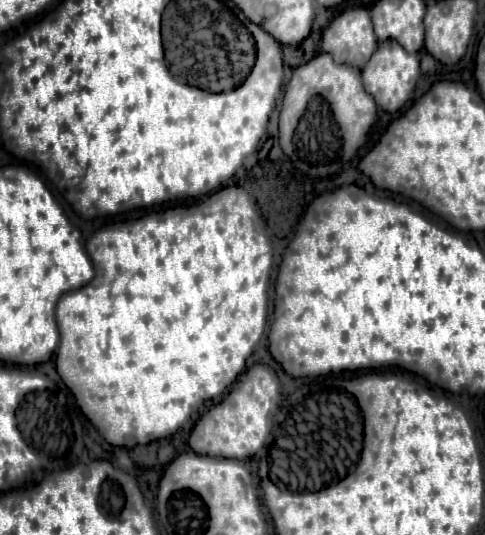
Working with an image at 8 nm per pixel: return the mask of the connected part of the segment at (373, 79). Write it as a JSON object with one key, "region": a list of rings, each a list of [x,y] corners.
{"region":[[[396,39],[380,41],[374,55],[370,57],[370,61],[362,67],[364,89],[376,99],[376,105],[388,113],[398,111],[410,99],[410,93],[416,87],[418,75],[420,75],[418,53],[408,53],[400,43],[396,43]]]}

